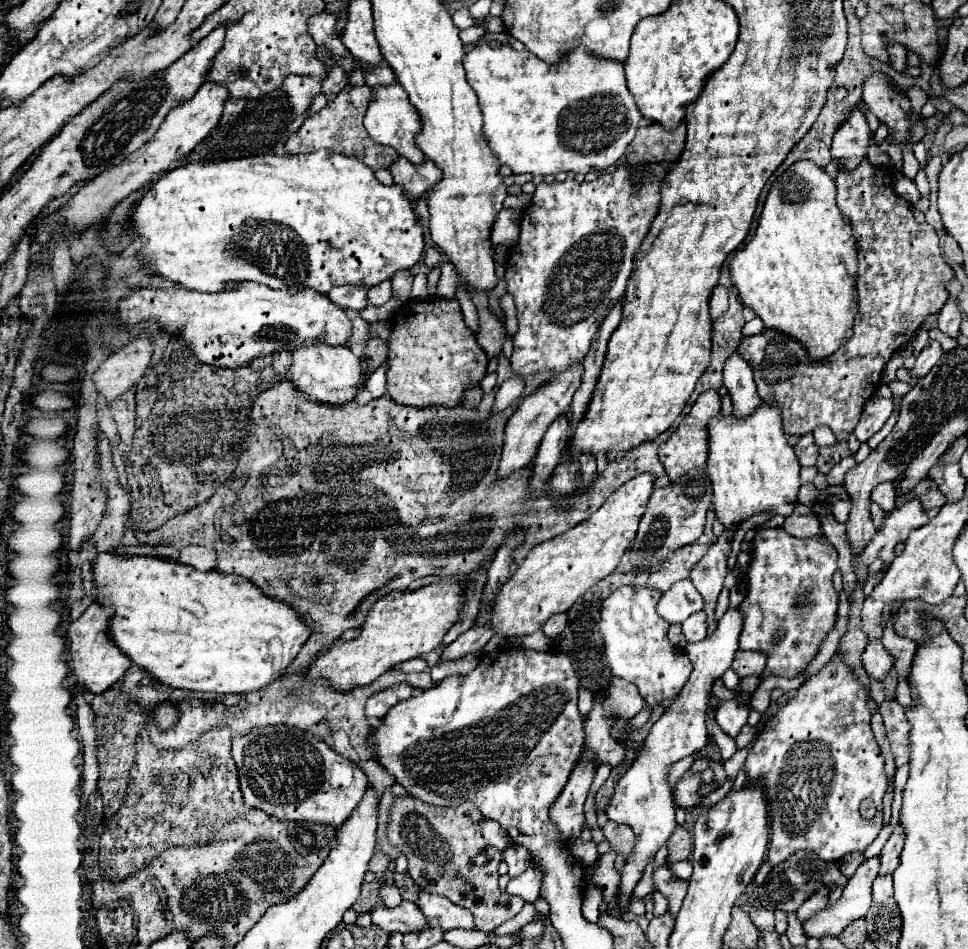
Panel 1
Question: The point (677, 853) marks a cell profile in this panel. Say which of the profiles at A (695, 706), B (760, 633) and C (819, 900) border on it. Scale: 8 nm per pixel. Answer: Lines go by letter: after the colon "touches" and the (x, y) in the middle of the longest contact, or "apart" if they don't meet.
A: touches (670, 836)
B: apart
C: apart

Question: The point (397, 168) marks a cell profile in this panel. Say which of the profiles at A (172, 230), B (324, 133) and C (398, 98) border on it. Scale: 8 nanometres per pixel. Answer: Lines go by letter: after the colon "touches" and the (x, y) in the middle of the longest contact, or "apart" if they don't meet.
A: touches (405, 192)
B: touches (392, 162)
C: touches (410, 161)

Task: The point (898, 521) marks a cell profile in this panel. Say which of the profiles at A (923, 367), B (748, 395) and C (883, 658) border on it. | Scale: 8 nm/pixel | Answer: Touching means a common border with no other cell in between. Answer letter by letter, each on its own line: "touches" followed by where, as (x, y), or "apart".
A: apart
B: apart
C: apart

